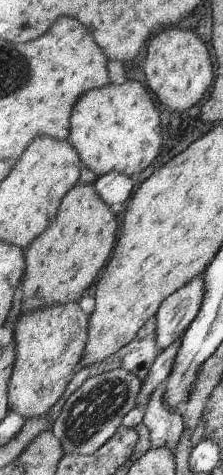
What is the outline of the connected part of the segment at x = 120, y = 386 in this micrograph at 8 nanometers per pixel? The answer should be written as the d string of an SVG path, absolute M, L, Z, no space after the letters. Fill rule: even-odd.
M113 369L86 379L66 400L62 413L53 424L57 438L62 440L64 454L90 455L105 445L121 428L123 416L135 408L141 384L138 375L122 369Z

